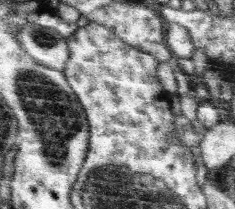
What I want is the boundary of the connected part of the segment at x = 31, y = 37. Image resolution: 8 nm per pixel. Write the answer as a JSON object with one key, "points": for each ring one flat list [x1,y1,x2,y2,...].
{"points":[[27,24,19,30,17,39,22,48,35,61,48,68,63,71,70,53,65,37,53,28,36,24]]}

